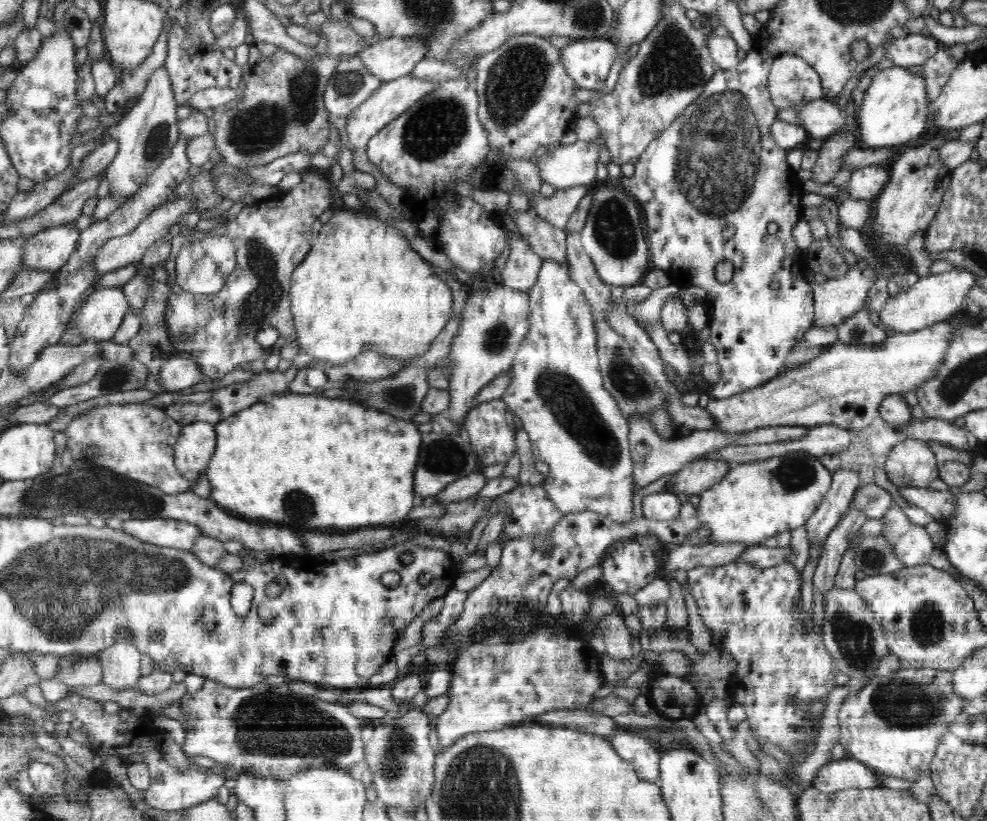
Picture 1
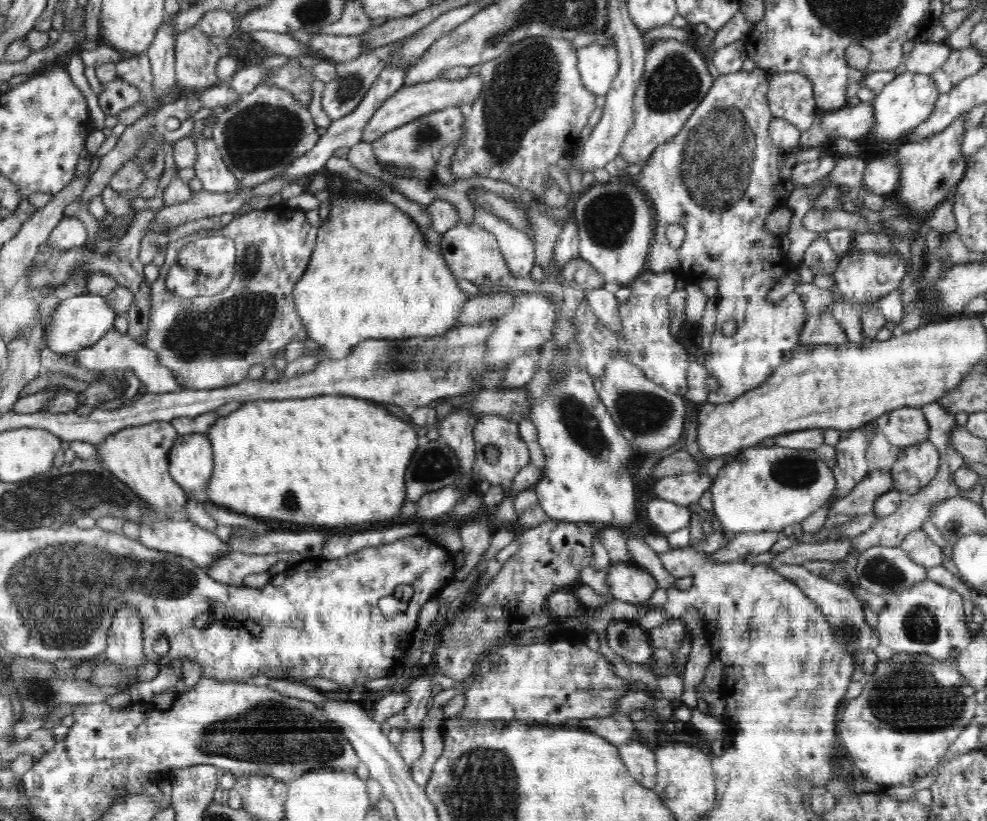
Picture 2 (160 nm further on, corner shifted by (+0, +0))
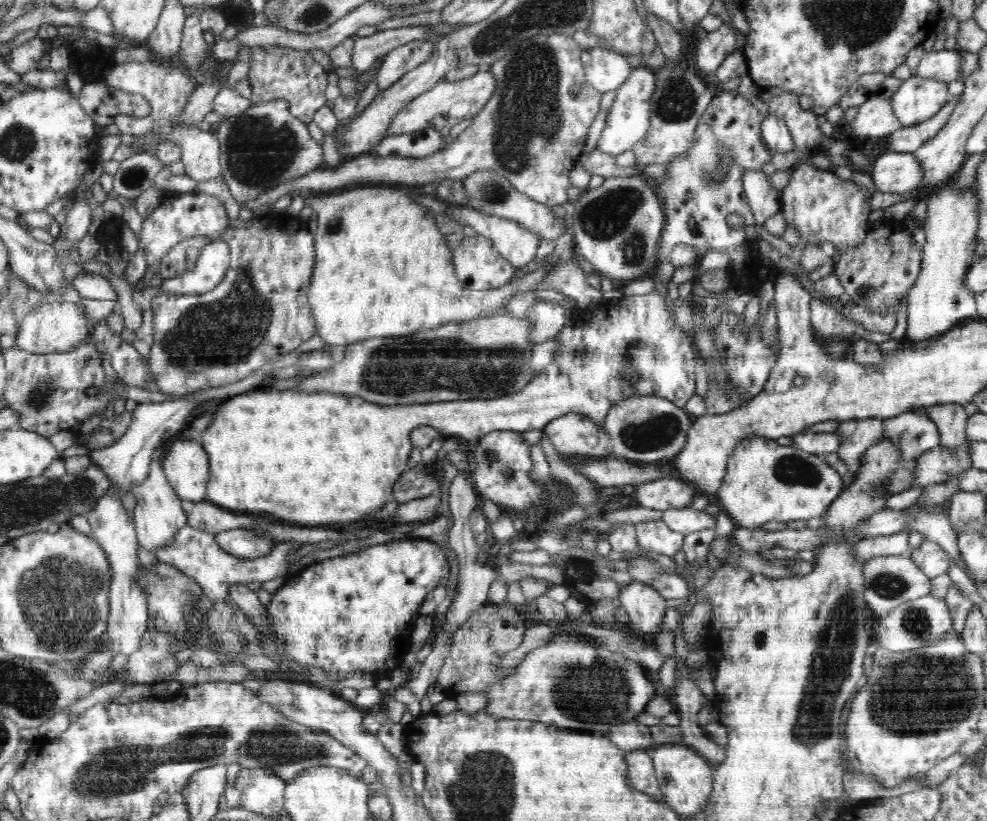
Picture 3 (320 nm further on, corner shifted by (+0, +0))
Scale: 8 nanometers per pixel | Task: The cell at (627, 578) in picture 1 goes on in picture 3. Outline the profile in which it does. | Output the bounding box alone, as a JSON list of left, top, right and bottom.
[617,581,666,635]

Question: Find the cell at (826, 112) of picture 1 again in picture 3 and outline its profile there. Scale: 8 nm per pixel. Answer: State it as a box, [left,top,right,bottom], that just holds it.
[842,95,903,137]

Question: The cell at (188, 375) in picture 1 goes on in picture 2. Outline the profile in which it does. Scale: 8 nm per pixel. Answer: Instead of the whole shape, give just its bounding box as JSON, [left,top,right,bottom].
[66,327,180,394]

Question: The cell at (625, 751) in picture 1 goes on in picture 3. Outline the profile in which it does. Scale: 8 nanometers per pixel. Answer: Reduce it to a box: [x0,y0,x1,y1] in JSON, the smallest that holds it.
[625,749,664,801]

